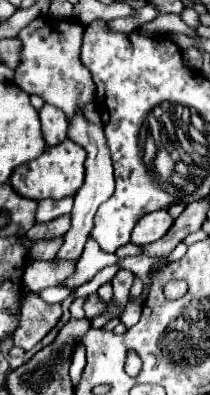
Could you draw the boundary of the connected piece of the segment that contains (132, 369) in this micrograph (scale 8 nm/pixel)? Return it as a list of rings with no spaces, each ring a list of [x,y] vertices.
[[[133,351],[128,353],[128,357],[126,359],[125,371],[131,377],[137,377],[140,369],[142,367],[142,361],[140,357]]]

